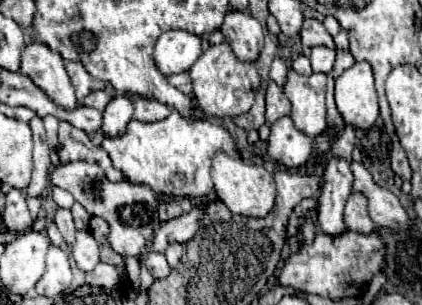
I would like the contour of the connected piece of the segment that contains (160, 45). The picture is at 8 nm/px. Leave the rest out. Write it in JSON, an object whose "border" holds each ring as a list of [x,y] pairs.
{"border":[[[166,31],[154,45],[154,63],[162,75],[188,71],[202,55],[202,39],[188,31]]]}

